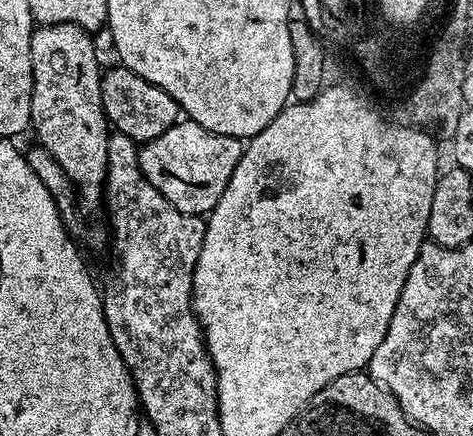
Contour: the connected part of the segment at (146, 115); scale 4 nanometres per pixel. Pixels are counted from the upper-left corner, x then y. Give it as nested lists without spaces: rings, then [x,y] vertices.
[[[114,65],[102,72],[101,101],[107,114],[108,124],[118,134],[129,137],[137,145],[148,143],[153,137],[161,137],[165,129],[180,122],[181,112],[177,101],[165,93],[165,89],[157,89],[145,77],[133,73],[122,65]]]

